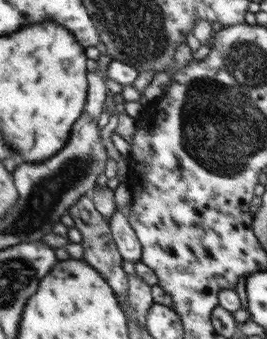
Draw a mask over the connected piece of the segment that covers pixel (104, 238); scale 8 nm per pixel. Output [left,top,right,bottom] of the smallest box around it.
[67,195,132,322]

